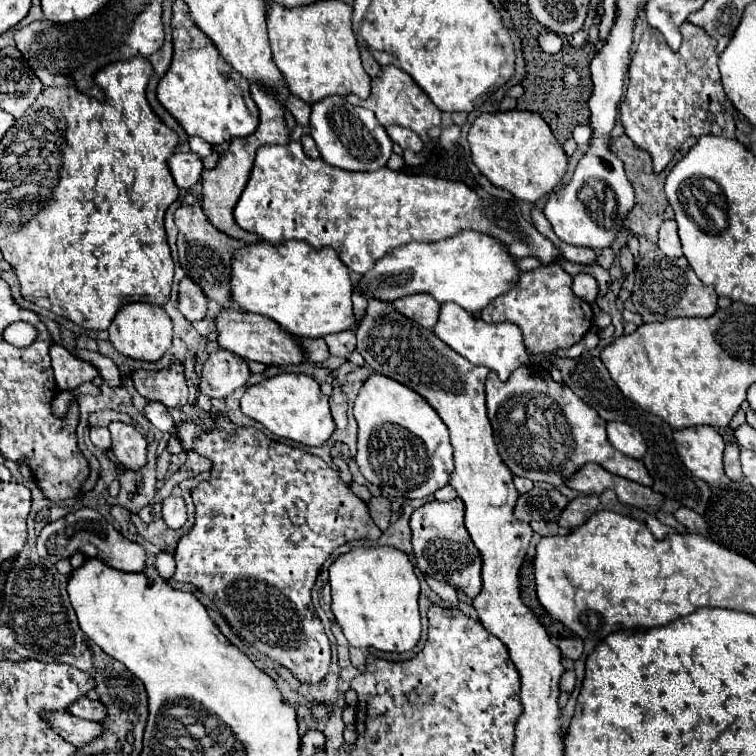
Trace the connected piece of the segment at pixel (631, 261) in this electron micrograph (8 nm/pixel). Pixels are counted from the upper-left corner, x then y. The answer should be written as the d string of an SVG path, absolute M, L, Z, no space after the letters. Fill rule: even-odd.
M623 248L623 250L621 250L621 268L623 268L625 276L629 276L629 274L635 272L635 258L633 258L633 254L629 252L629 248Z

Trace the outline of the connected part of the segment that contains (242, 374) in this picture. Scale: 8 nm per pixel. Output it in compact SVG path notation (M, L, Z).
M223 348L209 354L201 372L201 394L209 398L225 398L233 390L241 388L249 378L249 368L239 356Z

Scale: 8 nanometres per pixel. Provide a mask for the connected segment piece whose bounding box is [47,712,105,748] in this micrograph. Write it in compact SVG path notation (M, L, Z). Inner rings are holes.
M55 712L55 714L47 714L47 716L49 716L55 732L77 748L83 748L83 746L91 744L93 740L101 738L103 730L105 730L101 724L79 720L75 716L71 716L69 712Z

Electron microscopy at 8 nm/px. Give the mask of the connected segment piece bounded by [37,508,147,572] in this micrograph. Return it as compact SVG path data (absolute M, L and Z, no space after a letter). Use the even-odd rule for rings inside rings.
M81 508L57 522L47 524L37 538L37 554L53 564L73 556L77 550L87 552L87 558L99 556L99 560L103 560L107 566L123 572L143 572L147 566L147 552L143 550L143 546L127 540L119 530L115 530L111 522L107 522L93 508Z

